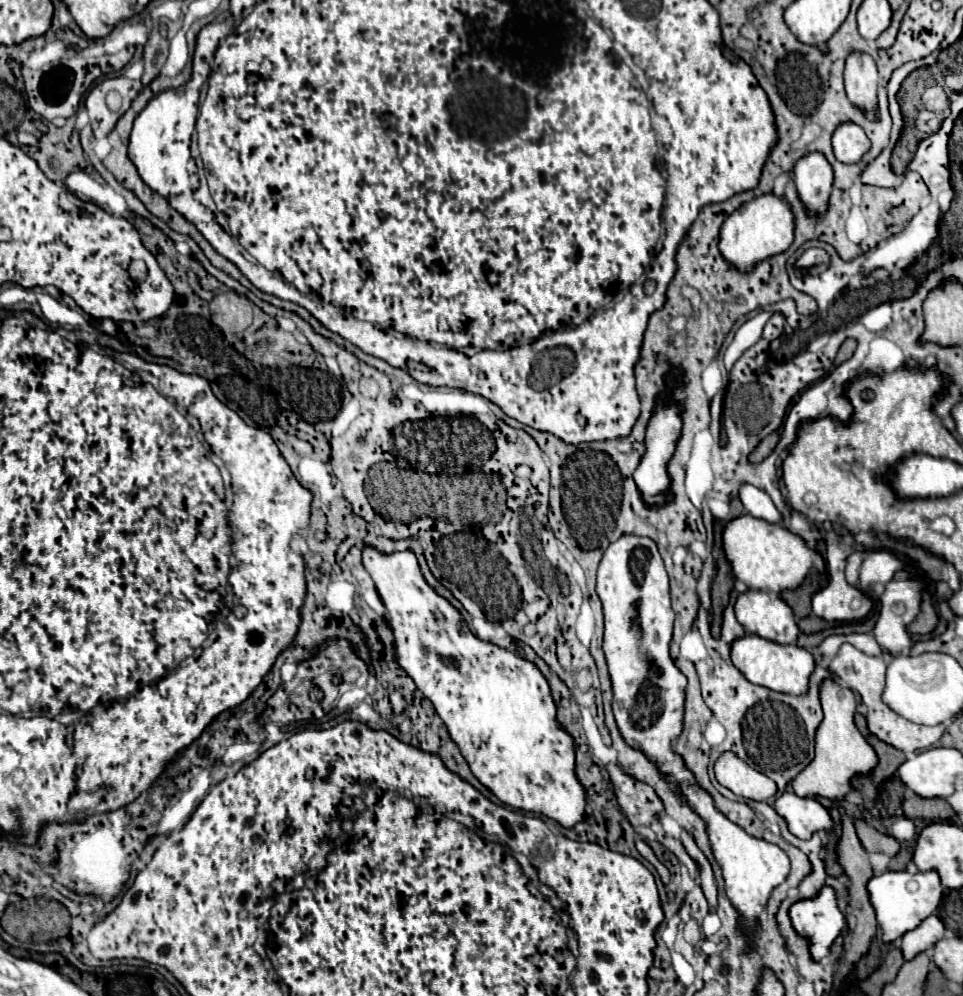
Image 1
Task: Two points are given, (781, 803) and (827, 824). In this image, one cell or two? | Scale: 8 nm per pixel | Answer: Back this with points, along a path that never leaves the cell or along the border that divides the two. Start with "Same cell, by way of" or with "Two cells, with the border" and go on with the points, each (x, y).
Same cell, by way of (804, 815)

